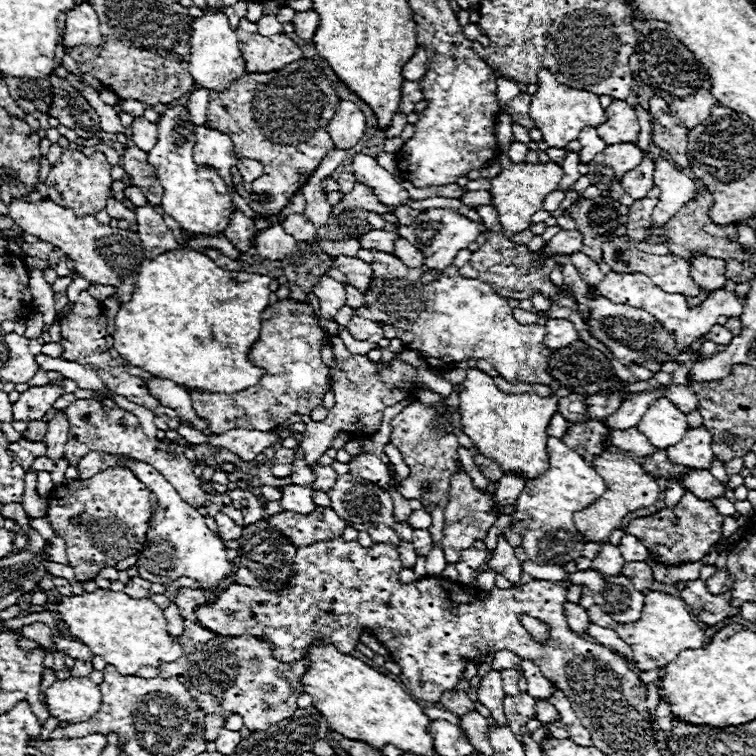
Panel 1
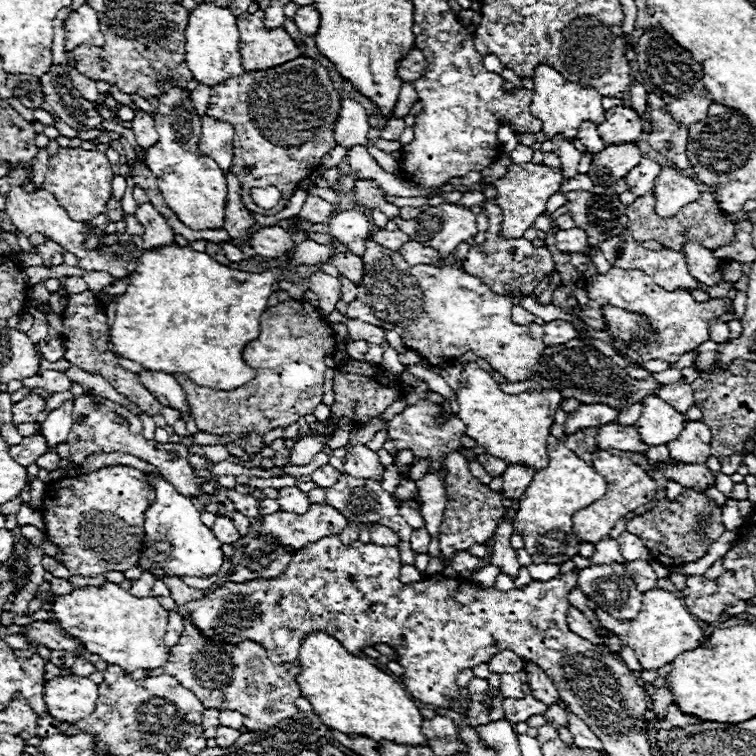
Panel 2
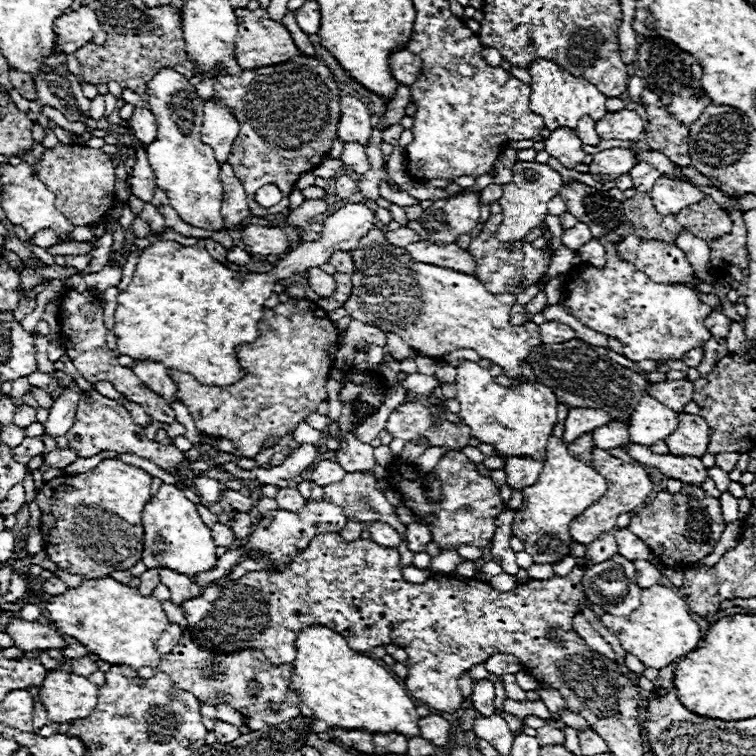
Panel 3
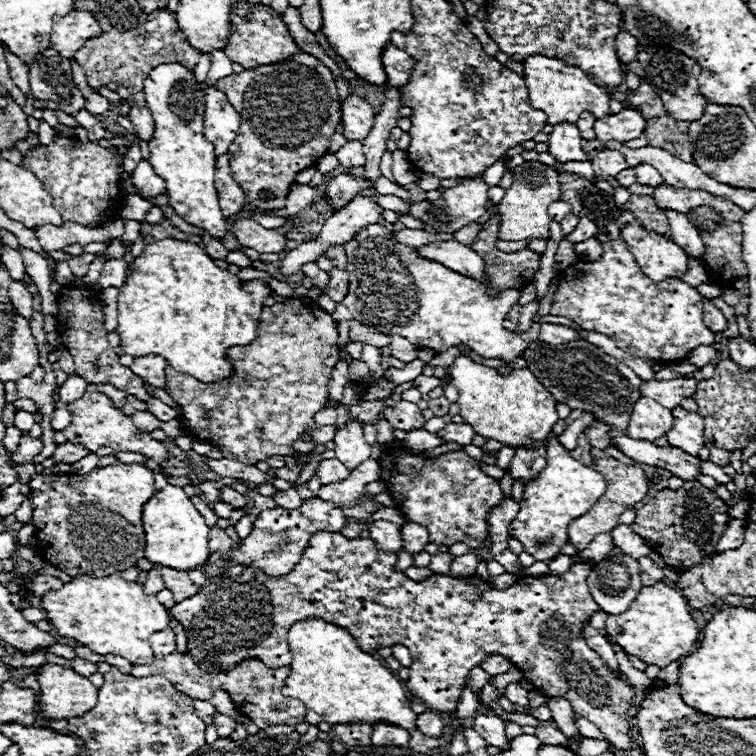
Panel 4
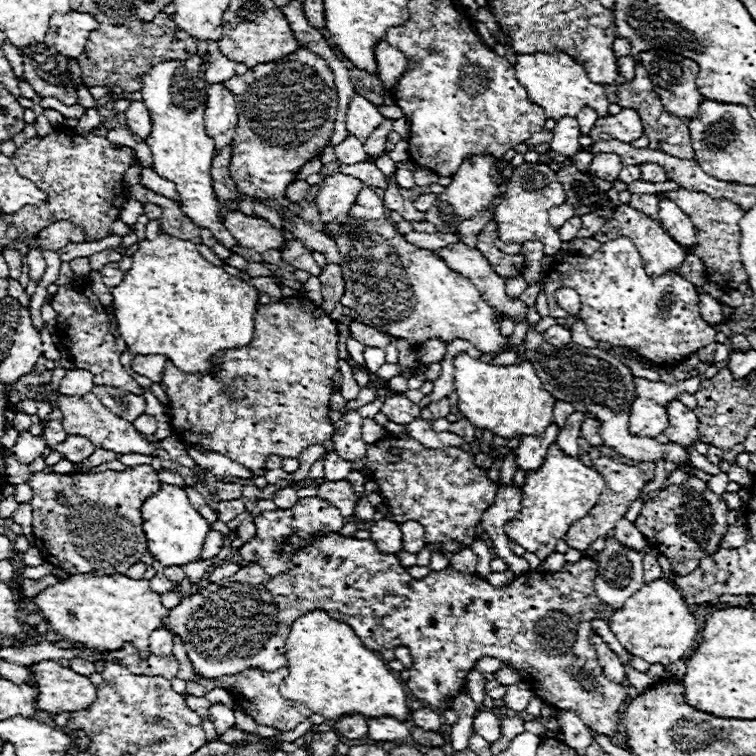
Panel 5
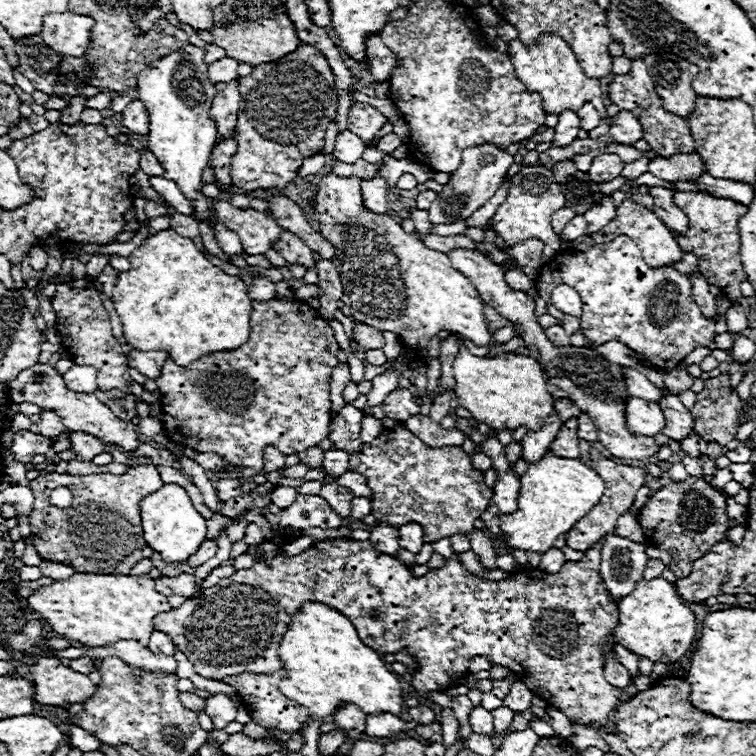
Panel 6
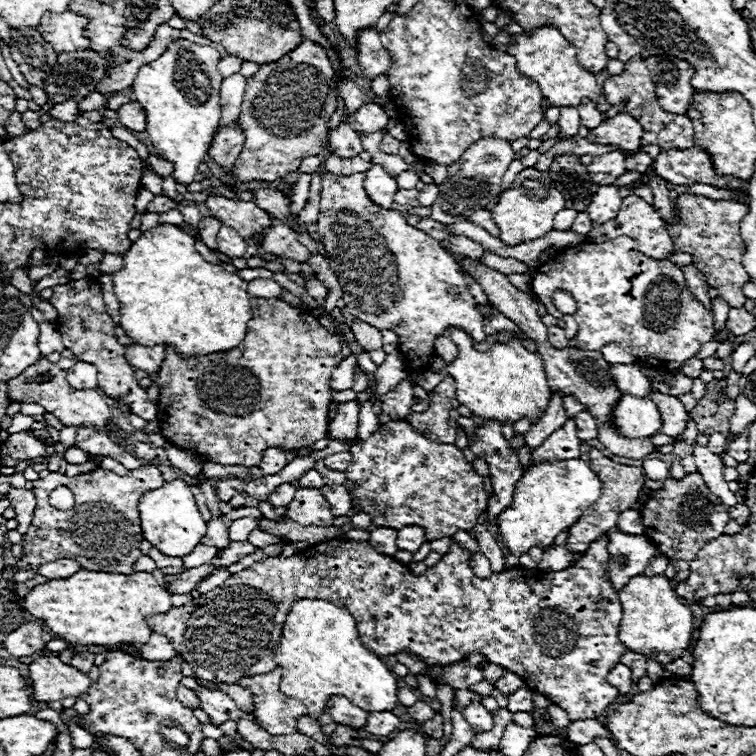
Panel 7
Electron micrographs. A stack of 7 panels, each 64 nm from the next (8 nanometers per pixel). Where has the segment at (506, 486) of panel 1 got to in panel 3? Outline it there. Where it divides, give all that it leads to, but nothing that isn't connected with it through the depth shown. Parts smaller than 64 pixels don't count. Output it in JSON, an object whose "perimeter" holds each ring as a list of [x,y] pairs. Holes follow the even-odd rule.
{"perimeter":[[[508,458],[504,472],[506,472],[506,484],[512,490],[524,490],[526,486],[532,486],[542,470],[542,464],[532,458]]]}

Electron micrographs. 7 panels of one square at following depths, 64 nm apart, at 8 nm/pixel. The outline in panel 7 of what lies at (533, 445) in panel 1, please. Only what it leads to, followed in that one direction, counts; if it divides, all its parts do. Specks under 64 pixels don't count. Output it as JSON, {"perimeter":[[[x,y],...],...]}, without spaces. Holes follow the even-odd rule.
{"perimeter":[[[448,328],[444,332],[452,342],[458,346],[456,360],[446,368],[446,372],[456,382],[456,400],[470,408],[470,412],[478,418],[496,418],[496,422],[518,422],[520,418],[528,416],[530,422],[540,418],[550,402],[550,388],[546,384],[544,364],[540,358],[524,348],[524,344],[512,334],[508,342],[494,344],[486,352],[474,350],[474,340],[464,334],[464,330]]]}

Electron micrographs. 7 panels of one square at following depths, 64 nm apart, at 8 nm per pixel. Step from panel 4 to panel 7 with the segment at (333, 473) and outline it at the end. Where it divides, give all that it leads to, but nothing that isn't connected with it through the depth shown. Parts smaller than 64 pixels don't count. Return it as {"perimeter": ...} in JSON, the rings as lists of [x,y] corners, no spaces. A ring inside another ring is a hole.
{"perimeter":[[[338,452],[338,454],[326,456],[326,458],[324,458],[324,464],[326,464],[326,468],[330,468],[330,470],[344,472],[344,470],[350,466],[350,460],[352,460],[352,454],[350,454],[350,452]]]}

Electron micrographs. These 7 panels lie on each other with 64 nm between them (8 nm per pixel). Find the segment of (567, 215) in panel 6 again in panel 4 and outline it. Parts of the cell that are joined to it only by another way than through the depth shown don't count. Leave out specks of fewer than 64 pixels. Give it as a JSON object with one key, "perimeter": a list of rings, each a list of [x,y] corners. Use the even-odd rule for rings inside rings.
{"perimeter":[[[560,200],[560,202],[552,202],[552,206],[548,208],[548,216],[550,218],[554,218],[554,220],[562,220],[564,218],[564,214],[568,214],[570,212],[570,208]]]}

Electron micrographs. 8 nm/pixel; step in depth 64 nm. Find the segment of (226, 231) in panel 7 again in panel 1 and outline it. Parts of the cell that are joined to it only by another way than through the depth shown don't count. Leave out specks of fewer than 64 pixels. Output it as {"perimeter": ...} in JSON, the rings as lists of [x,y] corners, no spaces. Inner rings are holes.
{"perimeter":[[[170,104],[166,112],[160,114],[158,142],[148,152],[148,162],[156,168],[158,180],[164,188],[162,208],[172,216],[182,230],[194,234],[220,234],[226,230],[232,214],[232,200],[226,192],[222,178],[212,168],[194,164],[192,148],[196,144],[196,126],[190,122],[188,112],[182,104]]]}

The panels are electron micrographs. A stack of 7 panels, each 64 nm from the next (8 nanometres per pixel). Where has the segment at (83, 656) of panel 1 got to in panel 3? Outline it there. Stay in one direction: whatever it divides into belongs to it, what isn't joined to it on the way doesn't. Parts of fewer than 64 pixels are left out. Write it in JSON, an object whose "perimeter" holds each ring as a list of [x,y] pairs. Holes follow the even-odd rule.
{"perimeter":[[[18,616],[8,626],[6,634],[10,634],[16,640],[16,646],[22,650],[50,650],[50,648],[62,650],[68,646],[68,642],[60,636],[60,632],[54,626],[26,622]]]}

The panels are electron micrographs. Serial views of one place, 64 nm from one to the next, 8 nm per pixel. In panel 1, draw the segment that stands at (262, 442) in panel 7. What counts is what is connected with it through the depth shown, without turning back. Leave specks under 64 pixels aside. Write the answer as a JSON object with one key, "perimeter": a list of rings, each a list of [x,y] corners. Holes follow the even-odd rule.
{"perimeter":[[[290,298],[278,300],[264,310],[260,338],[248,354],[256,366],[266,370],[262,380],[254,388],[236,394],[190,392],[192,406],[198,416],[208,422],[208,428],[214,434],[224,434],[234,428],[270,432],[280,424],[288,424],[292,416],[310,416],[314,408],[322,406],[322,398],[330,390],[330,366],[320,358],[322,338],[324,332],[320,330],[310,304],[294,302]]]}

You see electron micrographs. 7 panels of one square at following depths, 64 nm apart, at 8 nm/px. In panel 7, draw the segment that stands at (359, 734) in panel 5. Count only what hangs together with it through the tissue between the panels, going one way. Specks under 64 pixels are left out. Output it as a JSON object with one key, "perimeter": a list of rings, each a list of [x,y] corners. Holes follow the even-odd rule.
{"perimeter":[[[332,696],[330,702],[328,702],[328,708],[326,708],[326,714],[330,714],[336,724],[354,726],[356,730],[364,728],[366,726],[366,718],[368,718],[368,712],[364,712],[358,706],[354,706],[344,696]]]}

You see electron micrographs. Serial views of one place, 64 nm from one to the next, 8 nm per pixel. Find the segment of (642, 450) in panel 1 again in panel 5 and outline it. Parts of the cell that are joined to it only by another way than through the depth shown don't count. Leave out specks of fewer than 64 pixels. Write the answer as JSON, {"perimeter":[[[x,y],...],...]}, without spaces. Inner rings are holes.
{"perimeter":[[[586,418],[584,424],[582,424],[582,430],[580,430],[580,436],[586,438],[592,446],[602,446],[604,440],[602,440],[602,436],[598,434],[598,428],[600,428],[600,422],[596,422],[596,420],[592,420],[592,418]]]}

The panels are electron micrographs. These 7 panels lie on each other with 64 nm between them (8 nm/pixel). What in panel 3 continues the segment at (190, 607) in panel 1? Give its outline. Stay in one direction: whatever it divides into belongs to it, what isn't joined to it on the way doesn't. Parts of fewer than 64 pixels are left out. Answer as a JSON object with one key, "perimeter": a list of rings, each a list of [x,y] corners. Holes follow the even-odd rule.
{"perimeter":[[[166,568],[160,570],[160,582],[170,588],[170,592],[172,592],[172,602],[174,602],[174,604],[186,602],[188,598],[196,598],[196,596],[200,596],[200,594],[204,592],[198,584],[190,582],[188,576],[176,574],[174,570],[166,570]]]}

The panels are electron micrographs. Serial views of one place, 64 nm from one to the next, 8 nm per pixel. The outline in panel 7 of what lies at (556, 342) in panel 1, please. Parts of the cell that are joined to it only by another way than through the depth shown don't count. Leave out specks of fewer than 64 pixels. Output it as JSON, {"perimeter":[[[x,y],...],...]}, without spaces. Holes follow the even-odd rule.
{"perimeter":[[[560,326],[548,328],[548,340],[554,348],[566,348],[568,346],[568,338],[564,336],[564,328],[560,328]]]}

